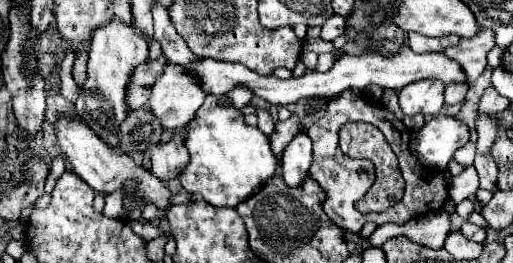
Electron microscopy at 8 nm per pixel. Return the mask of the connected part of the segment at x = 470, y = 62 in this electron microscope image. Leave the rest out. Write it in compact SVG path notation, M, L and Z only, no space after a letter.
M480 29L472 39L460 39L456 47L448 47L444 53L458 61L468 75L468 83L474 83L486 69L486 55L496 45L492 29Z

